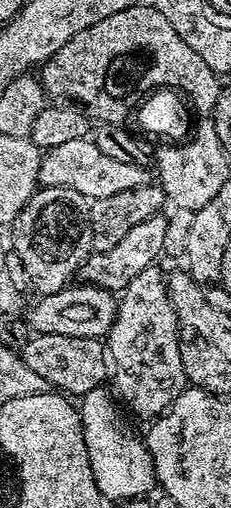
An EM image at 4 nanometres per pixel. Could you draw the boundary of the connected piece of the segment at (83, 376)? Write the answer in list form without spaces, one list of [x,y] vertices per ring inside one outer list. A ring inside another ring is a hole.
[[[40,333],[28,340],[21,350],[24,363],[35,368],[56,390],[64,394],[82,395],[100,388],[103,380],[109,377],[109,357],[105,345],[97,337],[74,337],[73,335],[57,335],[56,333]]]

